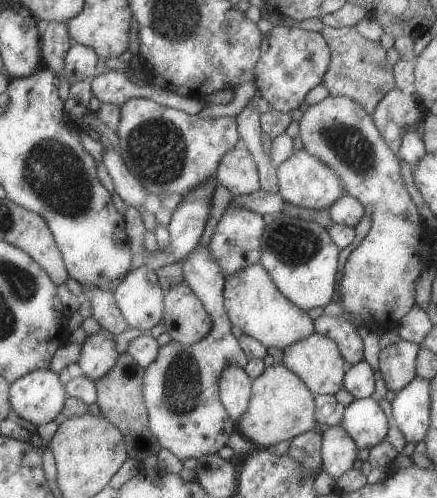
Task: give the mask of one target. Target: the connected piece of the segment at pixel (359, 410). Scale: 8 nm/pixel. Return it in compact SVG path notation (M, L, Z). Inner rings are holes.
M371 397L355 399L346 407L341 423L359 450L372 449L387 439L391 425L379 403Z

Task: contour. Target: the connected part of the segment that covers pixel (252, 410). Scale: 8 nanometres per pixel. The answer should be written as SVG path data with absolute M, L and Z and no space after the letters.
M283 363L265 368L252 382L250 404L236 431L255 447L267 448L312 430L316 424L315 395L300 378Z

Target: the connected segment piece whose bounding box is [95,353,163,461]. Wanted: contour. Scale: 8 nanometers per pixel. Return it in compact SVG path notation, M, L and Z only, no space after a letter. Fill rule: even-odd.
M128 353L119 354L116 365L106 376L95 381L97 389L97 404L105 418L108 418L122 432L126 452L134 460L158 455L163 449L158 438L152 434L148 414L142 394L144 383L144 368L139 366Z

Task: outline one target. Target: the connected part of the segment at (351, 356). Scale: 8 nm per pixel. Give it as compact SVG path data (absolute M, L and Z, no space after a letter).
M322 315L314 321L318 334L328 336L340 348L340 354L349 366L364 361L364 345L359 329L350 321L338 320L338 316Z

